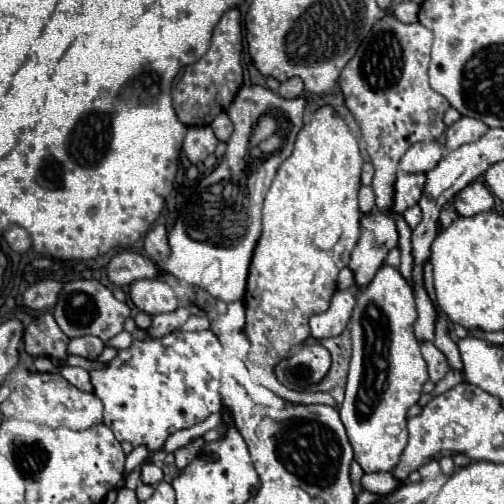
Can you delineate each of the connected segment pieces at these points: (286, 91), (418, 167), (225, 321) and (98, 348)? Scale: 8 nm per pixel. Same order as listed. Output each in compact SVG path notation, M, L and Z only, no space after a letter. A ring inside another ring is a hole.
M291 77L291 79L283 81L279 87L279 95L285 99L295 99L301 93L303 93L303 81L299 77Z
M437 141L415 143L401 157L399 171L403 171L403 173L427 173L441 161L441 157L443 157L443 149Z
M235 301L235 303L229 303L229 311L223 317L213 321L211 329L213 331L219 331L219 329L221 331L239 331L239 329L243 329L243 325L245 325L245 305L241 301Z
M75 337L69 341L69 353L71 355L81 355L81 357L89 357L89 359L97 359L101 355L101 351L105 349L105 343L99 337Z

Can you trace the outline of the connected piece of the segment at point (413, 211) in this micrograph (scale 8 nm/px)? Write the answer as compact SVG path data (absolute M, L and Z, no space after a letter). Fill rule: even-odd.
M415 205L415 207L409 207L405 213L403 213L403 217L405 217L405 221L409 223L409 227L411 229L415 229L417 225L419 225L419 221L421 221L421 207L419 205Z

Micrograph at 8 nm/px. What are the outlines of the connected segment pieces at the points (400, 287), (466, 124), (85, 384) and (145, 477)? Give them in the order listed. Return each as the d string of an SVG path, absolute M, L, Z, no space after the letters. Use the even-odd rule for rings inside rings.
M383 265L375 279L357 295L357 305L353 309L351 317L351 341L353 341L353 357L349 367L349 377L345 385L345 401L339 409L341 421L347 429L347 437L351 441L351 447L355 451L355 461L361 465L365 473L377 473L377 471L391 471L397 467L397 461L401 457L401 451L407 445L407 411L411 405L415 405L421 397L421 389L425 385L427 377L427 365L419 351L419 341L413 333L413 325L417 321L417 309L415 309L415 297L411 285L401 277L401 273L395 267ZM389 425L399 425L399 435L389 435L385 429Z
M461 117L451 127L447 127L445 133L445 151L459 149L465 143L473 143L481 139L487 133L487 125L483 121L477 121L473 117Z
M61 367L61 375L71 383L71 385L75 385L77 389L81 389L81 391L87 391L87 393L91 393L93 391L93 385L91 385L91 377L89 377L89 373L85 371L85 369L81 369L81 367Z
M143 463L141 465L141 481L147 485L157 485L163 479L163 471L161 467L157 467L155 463Z

